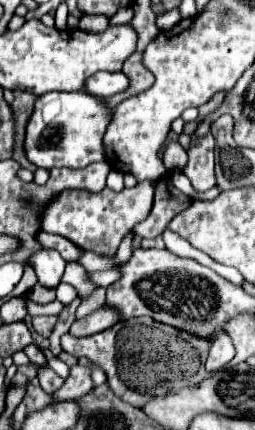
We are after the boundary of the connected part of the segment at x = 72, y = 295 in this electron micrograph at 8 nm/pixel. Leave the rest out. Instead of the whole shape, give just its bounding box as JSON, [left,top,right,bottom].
[56,283,78,306]

